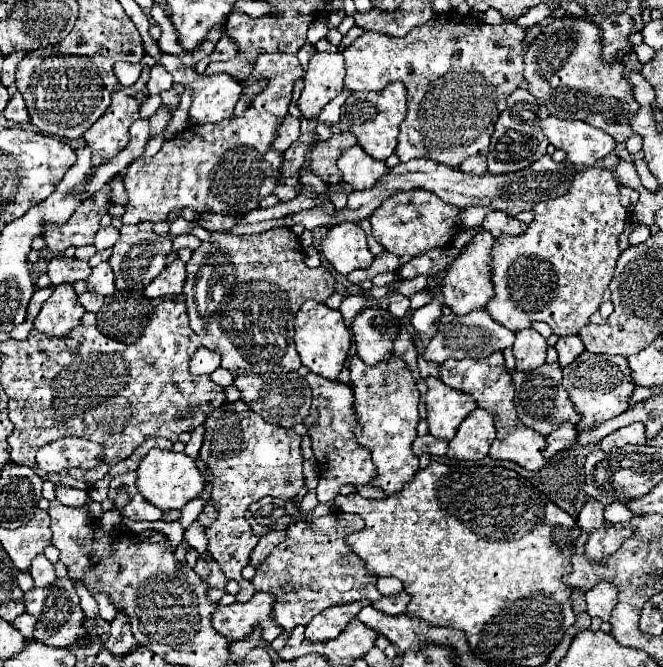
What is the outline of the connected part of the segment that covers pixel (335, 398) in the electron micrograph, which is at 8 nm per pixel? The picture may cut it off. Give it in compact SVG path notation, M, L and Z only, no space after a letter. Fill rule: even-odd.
M307 373L305 377L313 389L313 405L309 415L303 419L309 437L313 441L313 455L319 463L319 485L317 499L329 503L339 495L339 487L345 483L351 485L369 485L375 479L375 465L371 461L371 451L365 449L353 435L353 429L359 425L353 409L355 393L351 385L323 379L317 373Z

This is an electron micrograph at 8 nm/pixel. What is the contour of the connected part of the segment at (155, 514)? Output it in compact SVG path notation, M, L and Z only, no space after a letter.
M137 493L131 501L129 501L129 505L125 505L125 509L121 511L121 515L125 515L125 517L129 517L129 519L133 519L133 521L159 521L161 519L161 511L157 509L157 507L153 507L153 505L149 505L143 497L141 497L141 493Z

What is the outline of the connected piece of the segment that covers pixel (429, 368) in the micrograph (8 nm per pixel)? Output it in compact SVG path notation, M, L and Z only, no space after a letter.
M419 357L417 359L417 365L419 365L419 371L421 371L421 377L425 379L425 377L429 377L429 375L435 375L435 377L439 377L439 365L437 363L427 363L427 361L423 361L423 357Z

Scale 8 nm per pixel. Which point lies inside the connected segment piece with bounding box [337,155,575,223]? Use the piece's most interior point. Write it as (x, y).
(513, 193)

